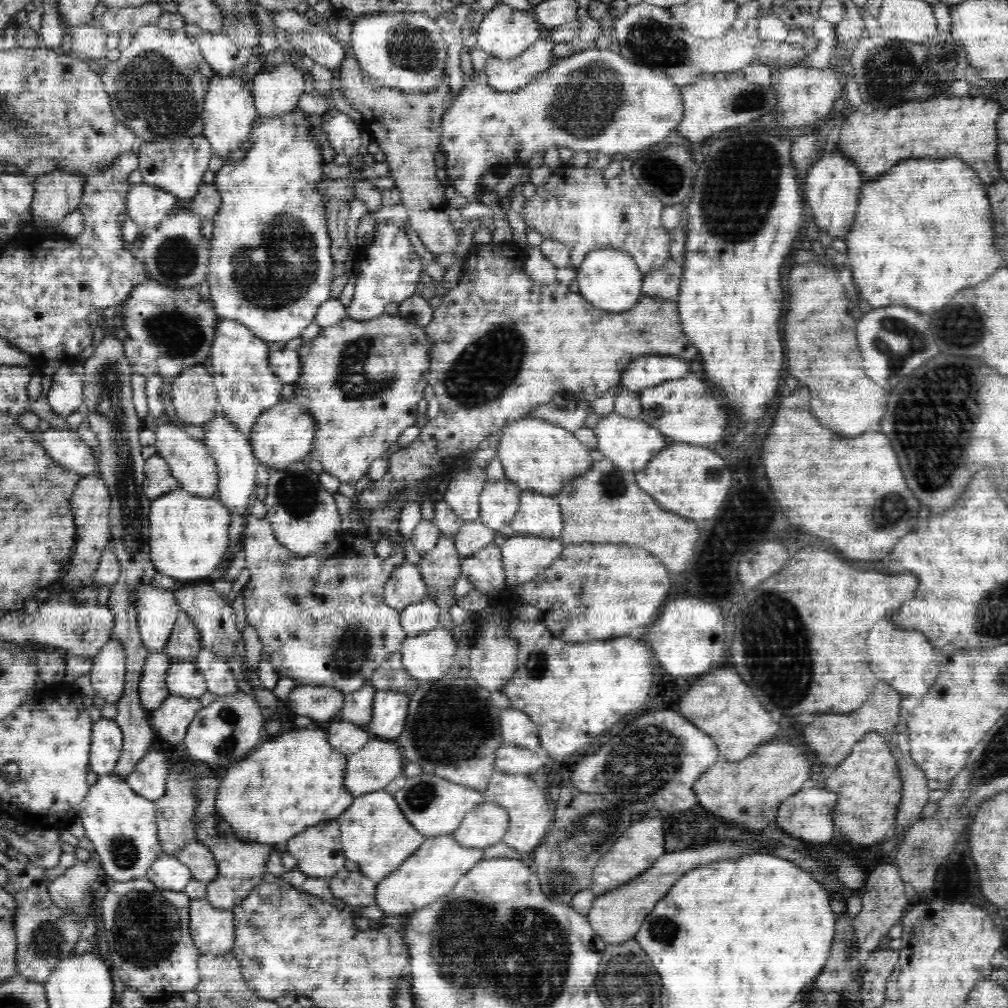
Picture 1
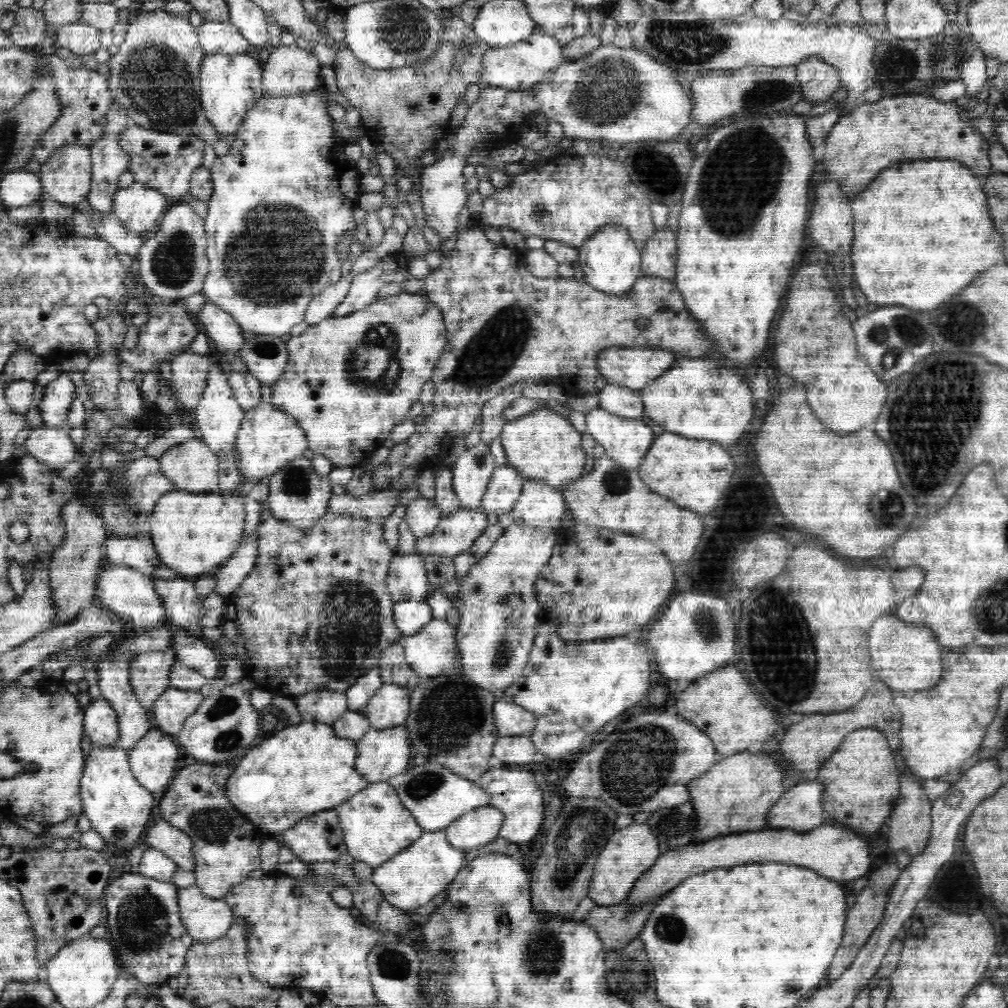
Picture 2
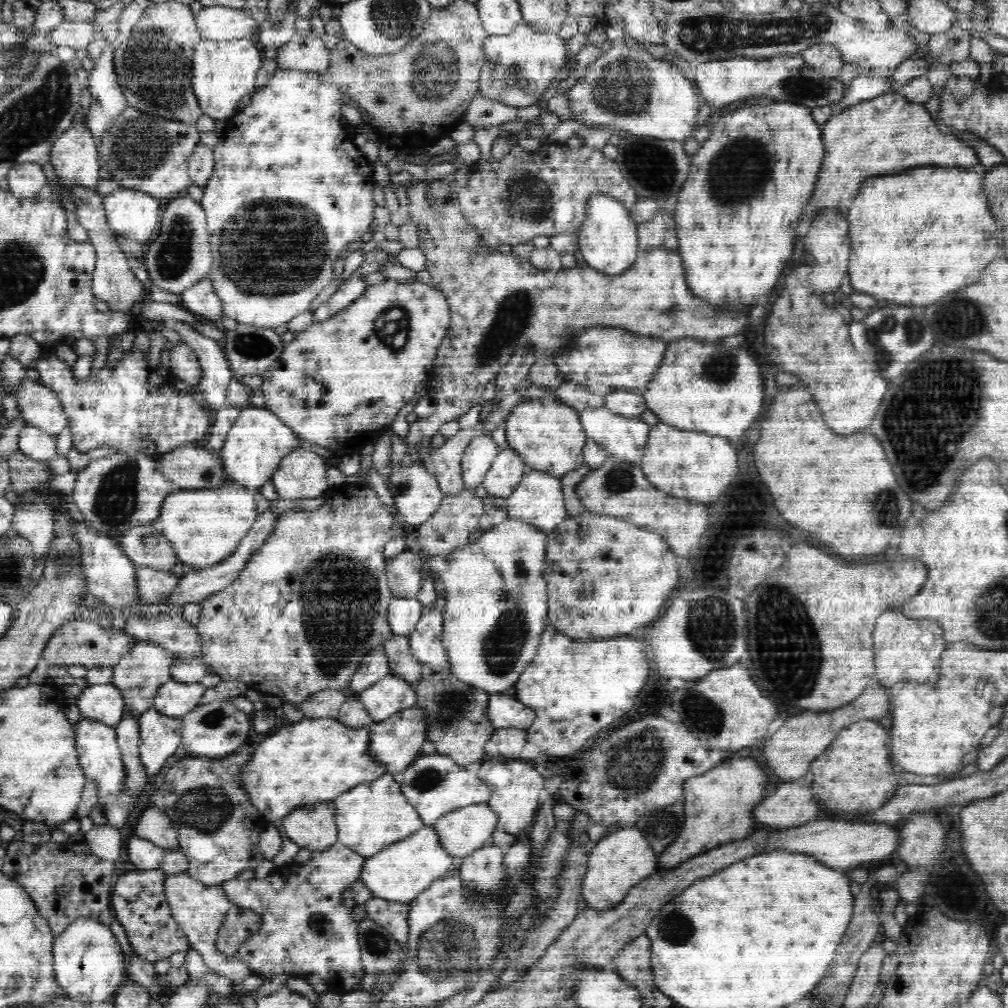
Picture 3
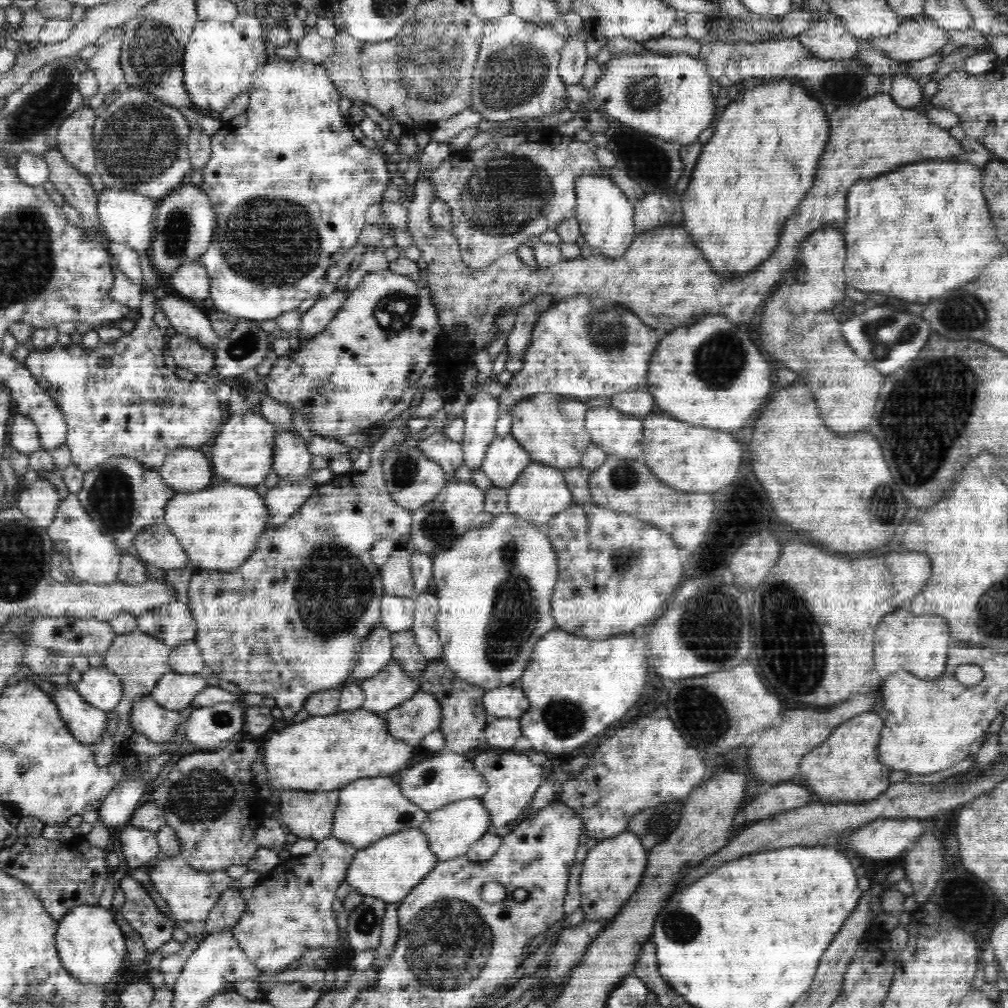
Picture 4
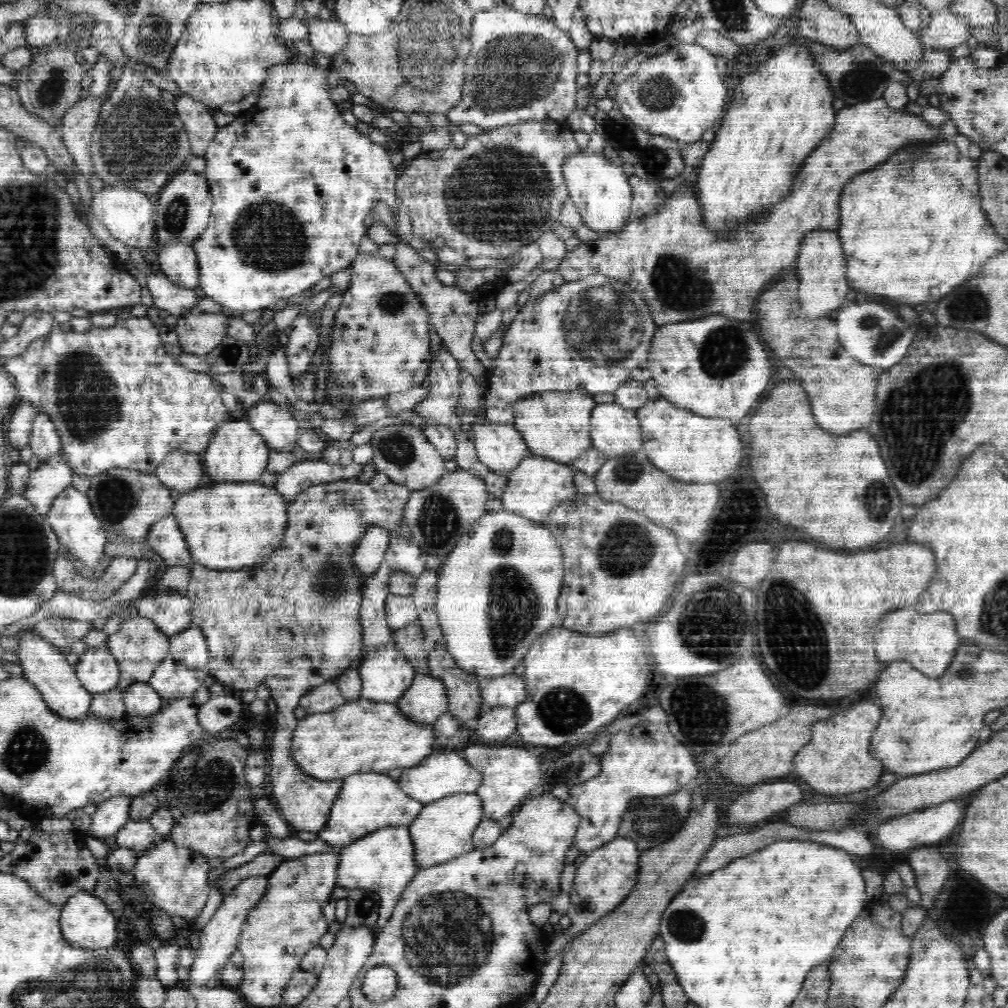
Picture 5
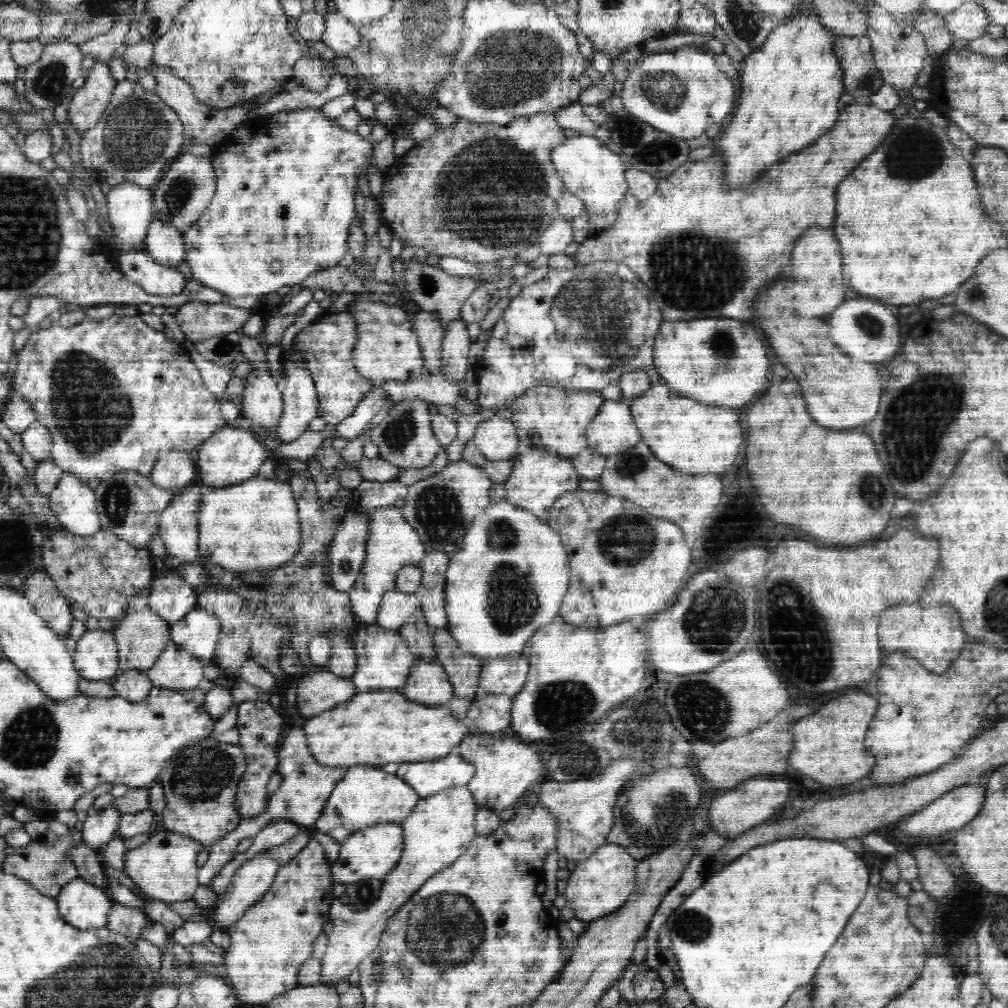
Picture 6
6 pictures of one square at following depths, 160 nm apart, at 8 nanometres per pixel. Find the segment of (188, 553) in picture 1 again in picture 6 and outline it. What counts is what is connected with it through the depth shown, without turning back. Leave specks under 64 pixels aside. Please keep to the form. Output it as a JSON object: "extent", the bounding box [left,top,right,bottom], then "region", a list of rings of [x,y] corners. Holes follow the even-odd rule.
{"extent":[198,476,300,572],"region":[[[254,476],[203,494],[198,514],[199,555],[225,571],[262,572],[294,558],[300,548],[300,518],[291,485],[277,478]]]}

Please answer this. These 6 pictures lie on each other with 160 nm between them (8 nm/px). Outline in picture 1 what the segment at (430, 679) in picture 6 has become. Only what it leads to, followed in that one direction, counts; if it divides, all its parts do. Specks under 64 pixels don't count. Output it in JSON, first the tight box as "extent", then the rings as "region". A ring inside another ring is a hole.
{"extent":[343,739,404,798],"region":[[[370,739],[370,742],[347,755],[343,784],[356,798],[366,792],[384,789],[396,776],[404,774],[404,760],[394,742],[388,739]]]}

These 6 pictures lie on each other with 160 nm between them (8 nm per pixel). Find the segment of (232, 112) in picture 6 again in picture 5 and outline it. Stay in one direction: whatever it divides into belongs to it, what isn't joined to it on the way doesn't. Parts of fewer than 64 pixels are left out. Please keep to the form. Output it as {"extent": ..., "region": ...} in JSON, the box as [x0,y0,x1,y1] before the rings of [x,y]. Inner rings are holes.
{"extent":[175,92,219,157],"region":[[[180,92],[180,95],[176,96],[175,105],[187,132],[191,156],[204,157],[208,145],[219,132],[219,128],[212,119],[213,111],[184,92]]]}

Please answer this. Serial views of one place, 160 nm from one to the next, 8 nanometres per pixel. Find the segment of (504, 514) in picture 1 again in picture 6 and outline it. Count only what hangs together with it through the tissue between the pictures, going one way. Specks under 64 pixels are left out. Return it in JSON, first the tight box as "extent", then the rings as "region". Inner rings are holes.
{"extent":[472,415,521,460],"region":[[[497,415],[478,424],[472,442],[488,460],[510,460],[521,450],[514,423]]]}

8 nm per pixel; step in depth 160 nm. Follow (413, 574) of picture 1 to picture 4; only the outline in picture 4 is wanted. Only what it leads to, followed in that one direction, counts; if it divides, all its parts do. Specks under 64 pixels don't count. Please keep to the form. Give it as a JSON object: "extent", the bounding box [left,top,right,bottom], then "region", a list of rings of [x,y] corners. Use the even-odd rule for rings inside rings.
{"extent":[380,545,415,598],"region":[[[400,545],[384,566],[380,567],[385,594],[411,598],[415,596],[410,554]]]}

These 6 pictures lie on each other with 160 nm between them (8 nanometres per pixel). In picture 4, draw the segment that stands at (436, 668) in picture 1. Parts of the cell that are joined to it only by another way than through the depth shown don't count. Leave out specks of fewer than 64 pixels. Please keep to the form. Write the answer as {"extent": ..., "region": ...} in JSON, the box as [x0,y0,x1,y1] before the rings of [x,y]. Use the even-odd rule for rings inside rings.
{"extent":[411,590,443,662],"region":[[[428,590],[415,595],[415,617],[411,626],[416,644],[420,647],[420,652],[429,662],[441,660],[443,646],[441,645],[439,634],[437,633],[437,620],[439,604],[435,593]]]}

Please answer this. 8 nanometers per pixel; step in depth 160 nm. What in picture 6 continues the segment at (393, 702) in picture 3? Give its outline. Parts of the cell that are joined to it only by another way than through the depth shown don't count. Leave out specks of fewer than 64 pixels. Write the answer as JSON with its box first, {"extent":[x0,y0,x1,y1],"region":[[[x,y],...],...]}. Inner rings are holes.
{"extent":[350,624,416,692],"region":[[[361,624],[356,630],[353,643],[357,668],[350,679],[357,692],[386,688],[402,689],[405,686],[416,661],[407,641],[397,631],[382,628],[378,624]]]}

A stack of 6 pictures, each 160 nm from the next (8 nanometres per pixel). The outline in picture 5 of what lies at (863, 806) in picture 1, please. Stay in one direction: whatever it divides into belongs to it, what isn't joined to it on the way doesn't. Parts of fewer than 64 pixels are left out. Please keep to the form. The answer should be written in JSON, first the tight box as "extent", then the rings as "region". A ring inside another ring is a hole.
{"extent":[794,702,884,796],"region":[[[860,702],[850,710],[842,710],[838,716],[830,720],[822,720],[814,724],[814,738],[806,744],[798,756],[794,758],[796,774],[810,784],[816,792],[838,796],[852,794],[876,786],[884,768],[870,754],[870,738],[880,722],[882,710],[876,704]]]}

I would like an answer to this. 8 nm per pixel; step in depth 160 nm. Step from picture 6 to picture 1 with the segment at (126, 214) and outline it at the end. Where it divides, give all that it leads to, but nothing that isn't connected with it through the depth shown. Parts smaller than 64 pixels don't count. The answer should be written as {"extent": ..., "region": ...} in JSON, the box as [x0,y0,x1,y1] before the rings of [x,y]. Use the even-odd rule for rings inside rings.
{"extent":[126,183,177,230],"region":[[[145,183],[132,186],[126,196],[128,216],[143,230],[155,229],[176,206],[177,196]]]}

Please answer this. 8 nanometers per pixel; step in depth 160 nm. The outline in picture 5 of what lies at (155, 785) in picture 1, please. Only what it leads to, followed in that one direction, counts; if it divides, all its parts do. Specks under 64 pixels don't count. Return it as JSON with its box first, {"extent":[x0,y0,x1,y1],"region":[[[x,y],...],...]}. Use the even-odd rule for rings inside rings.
{"extent":[123,681,164,716],"region":[[[143,681],[130,684],[128,690],[123,692],[123,700],[125,712],[127,714],[139,714],[139,716],[156,713],[164,702],[149,683]]]}

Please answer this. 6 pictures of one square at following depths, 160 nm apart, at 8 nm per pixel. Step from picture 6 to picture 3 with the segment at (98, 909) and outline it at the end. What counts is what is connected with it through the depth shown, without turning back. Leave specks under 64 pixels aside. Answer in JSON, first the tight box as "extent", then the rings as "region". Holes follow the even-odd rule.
{"extent":[53,916,125,1004],"region":[[[82,916],[55,938],[53,968],[59,987],[67,998],[84,1004],[111,1001],[121,987],[125,954],[114,938],[110,926],[104,926]]]}

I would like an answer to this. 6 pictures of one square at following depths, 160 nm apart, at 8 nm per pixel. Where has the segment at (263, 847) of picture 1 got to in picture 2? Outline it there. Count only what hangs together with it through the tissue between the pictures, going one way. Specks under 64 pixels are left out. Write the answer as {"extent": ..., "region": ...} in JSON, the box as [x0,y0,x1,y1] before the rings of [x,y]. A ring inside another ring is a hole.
{"extent":[161,764,266,899],"region":[[[192,764],[171,780],[164,796],[161,818],[185,832],[193,840],[194,875],[197,886],[206,897],[225,899],[233,887],[250,877],[250,872],[261,869],[260,846],[266,834],[240,814],[228,800],[227,780],[236,764]]]}

